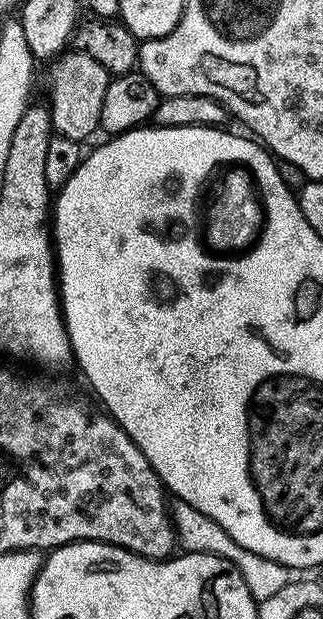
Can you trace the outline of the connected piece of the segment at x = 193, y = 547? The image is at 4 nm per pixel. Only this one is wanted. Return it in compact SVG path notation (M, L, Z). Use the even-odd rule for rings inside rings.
M179 500L172 505L171 509L176 541L180 549L191 553L213 553L215 556L225 557L225 559L233 562L237 566L238 572L245 578L250 594L257 602L276 594L291 580L290 571L283 564L275 563L271 559L253 554L252 551L238 546L237 542L233 542L229 538L229 534L226 534L217 522L214 522L208 515L203 514L195 507Z

